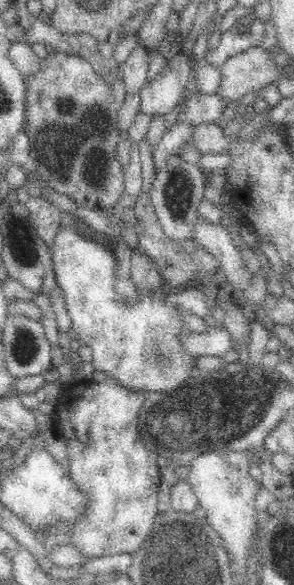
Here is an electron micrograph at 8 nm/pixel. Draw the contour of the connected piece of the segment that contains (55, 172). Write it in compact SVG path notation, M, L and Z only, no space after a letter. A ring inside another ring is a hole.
M53 52L41 58L37 72L26 77L24 85L26 117L23 129L31 145L30 166L36 170L40 180L54 191L75 200L78 206L96 211L112 208L124 195L124 172L116 155L120 134L117 126L119 107L115 103L112 87L86 60L62 52Z

